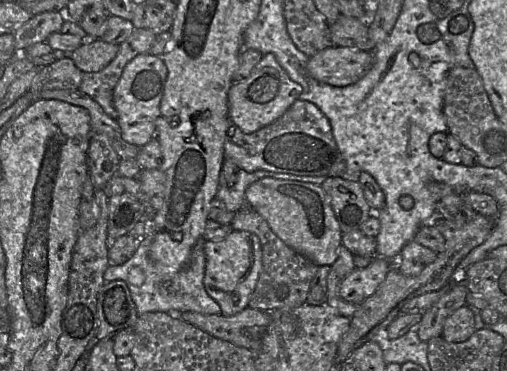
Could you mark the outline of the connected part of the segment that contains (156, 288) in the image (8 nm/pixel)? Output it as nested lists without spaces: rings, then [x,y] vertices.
[[[145,235],[138,242],[133,256],[122,265],[108,265],[104,272],[104,281],[122,280],[126,283],[139,315],[147,312],[167,312],[170,315],[184,311],[199,312],[207,315],[219,315],[221,308],[205,290],[203,279],[205,272],[204,244],[200,237],[192,248],[188,264],[181,270],[161,272],[149,257],[150,236]]]

